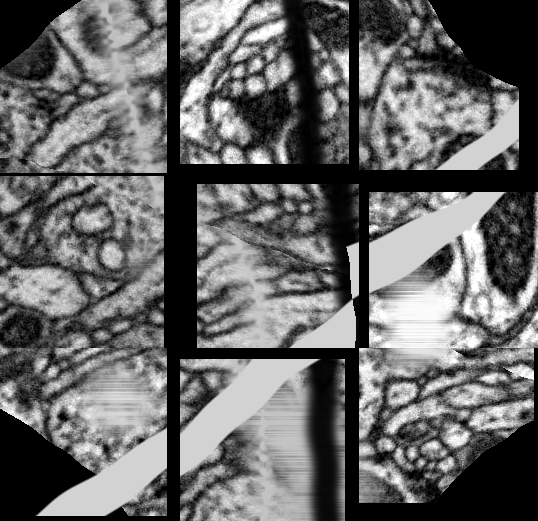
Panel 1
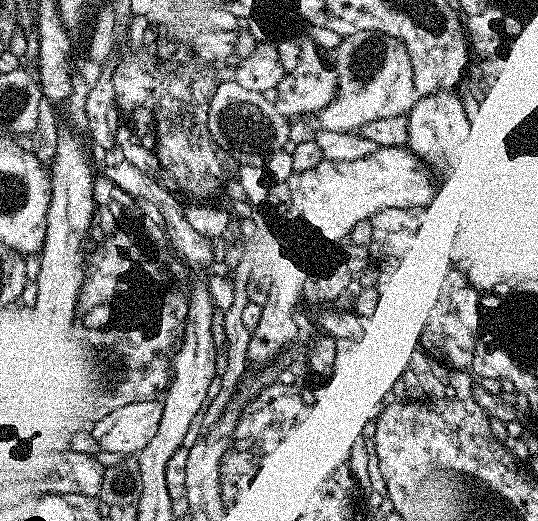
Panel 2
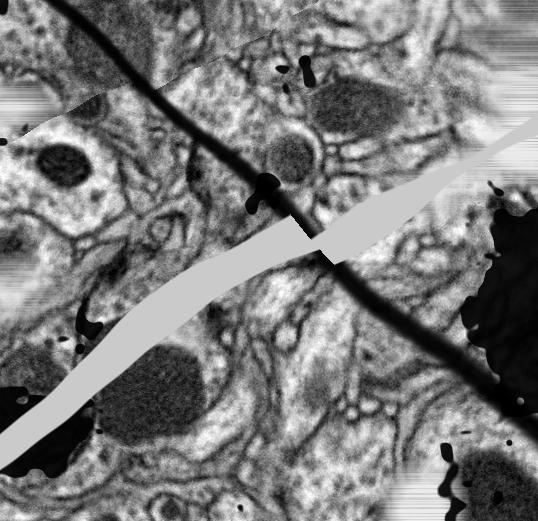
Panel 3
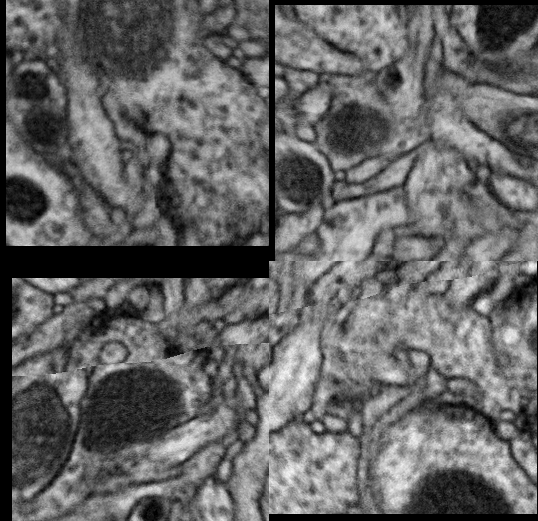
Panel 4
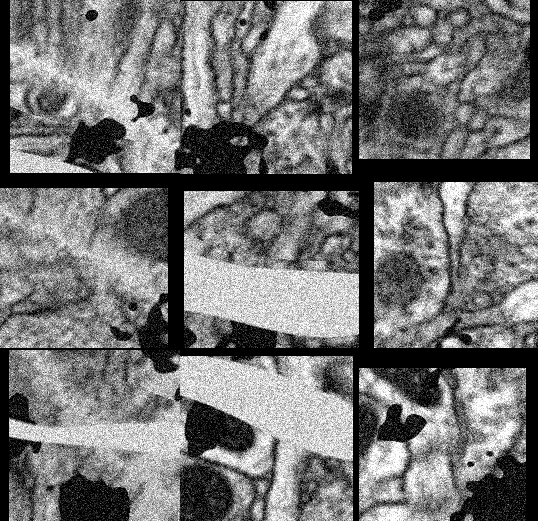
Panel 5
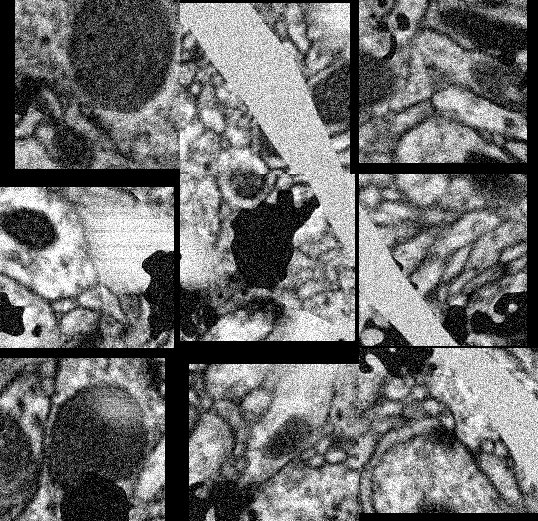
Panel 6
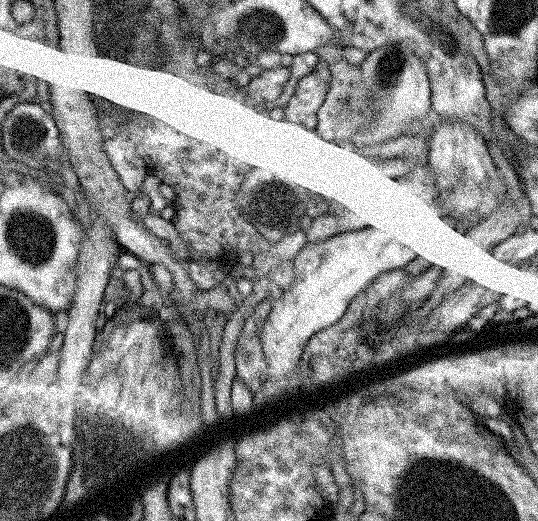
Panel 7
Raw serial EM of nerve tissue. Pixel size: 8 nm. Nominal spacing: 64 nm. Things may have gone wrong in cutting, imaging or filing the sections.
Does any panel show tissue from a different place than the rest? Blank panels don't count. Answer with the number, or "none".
none

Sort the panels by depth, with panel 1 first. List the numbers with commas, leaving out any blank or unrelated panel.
1, 5, 2, 7, 4, 3, 6

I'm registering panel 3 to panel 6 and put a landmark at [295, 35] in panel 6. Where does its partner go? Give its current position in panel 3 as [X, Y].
[288, 50]

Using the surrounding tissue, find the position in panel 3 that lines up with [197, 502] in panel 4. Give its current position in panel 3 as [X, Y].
[215, 507]

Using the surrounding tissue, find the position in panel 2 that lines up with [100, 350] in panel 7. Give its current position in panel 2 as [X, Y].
[91, 273]

